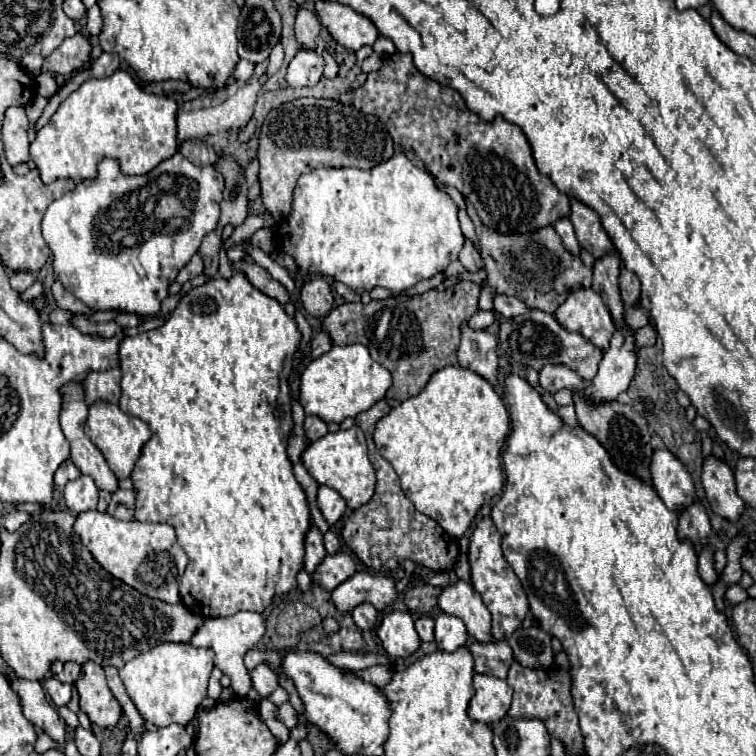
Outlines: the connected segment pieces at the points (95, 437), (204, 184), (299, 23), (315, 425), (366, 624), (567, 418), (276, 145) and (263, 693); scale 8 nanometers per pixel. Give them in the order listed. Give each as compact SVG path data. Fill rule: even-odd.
M97 402L89 408L85 434L101 450L101 454L105 456L109 468L115 472L117 478L129 478L131 476L143 444L151 438L151 430L143 420L139 420L131 414L125 414L125 412L121 412L121 408L117 404L107 404L107 402Z
M175 152L169 160L161 162L155 170L151 170L151 172L145 174L145 176L125 176L125 174L121 174L117 160L105 158L105 160L99 164L99 174L97 174L95 180L83 180L75 190L67 192L67 194L61 196L59 200L55 200L55 202L47 208L47 212L45 212L45 218L43 218L43 238L47 240L47 244L49 244L51 252L53 252L53 268L55 268L57 278L63 282L63 286L65 286L67 290L71 290L79 300L83 300L83 302L85 302L89 308L93 308L93 310L123 310L123 312L133 312L133 314L157 314L159 308L161 308L161 302L167 298L167 286L175 280L179 268L183 268L183 266L189 262L189 258L191 258L193 254L197 254L201 240L203 240L209 232L213 232L213 230L217 228L219 202L221 202L221 198L223 198L223 186L225 186L225 180L223 180L223 176L217 172L215 166L195 166L195 164L189 162L181 152ZM149 184L171 184L171 190L159 194L159 196L161 196L161 202L165 202L165 204L159 204L159 202L157 202L157 208L153 208L153 220L151 220L151 218L145 218L145 214L143 214L143 210L141 210L141 204L139 204L139 190L145 188L145 186L149 186ZM155 214L167 214L167 220L161 220L161 216L157 218Z
M299 10L297 14L297 20L295 20L295 40L299 42L301 48L305 50L315 50L317 44L317 36L321 32L321 24L315 16L315 12L309 12L309 10Z
M307 416L303 428L305 428L305 434L307 434L307 438L309 438L311 442L313 442L313 440L319 440L321 436L327 434L327 424L325 424L321 418L317 418L317 416Z
M359 604L353 612L353 622L361 628L361 630L373 630L377 626L379 620L379 612L371 606L371 604Z
M571 404L571 406L561 406L557 414L561 416L563 424L567 424L569 428L577 428L579 422L577 422L577 414L575 414L575 406L573 406L573 404Z
M299 98L295 102L287 102L267 114L267 118L261 124L259 132L259 182L261 182L261 200L265 208L273 214L275 220L285 220L291 214L293 204L293 188L301 174L311 172L315 168L361 168L369 170L385 160L389 160L395 154L393 140L383 126L383 122L377 116L363 114L355 106L341 104L337 100L327 98Z
M257 664L253 670L249 670L251 686L257 690L261 698L267 698L279 684L275 678L275 672L267 664Z

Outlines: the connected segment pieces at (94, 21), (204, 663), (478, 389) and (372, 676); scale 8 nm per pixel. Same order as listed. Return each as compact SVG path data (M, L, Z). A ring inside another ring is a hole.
M97 4L87 10L87 24L85 24L85 28L87 28L87 32L89 32L91 36L99 36L99 34L101 34L103 18L101 18L101 10L99 10Z
M159 644L155 648L151 648L145 654L139 654L137 658L129 660L121 670L121 680L127 688L127 694L131 696L131 700L135 702L135 706L139 708L139 712L143 714L143 718L151 724L157 726L167 726L167 724L183 724L187 726L195 712L197 706L201 704L201 700L207 696L207 682L213 670L213 652L211 648L195 648L191 644Z
M445 366L431 374L425 390L405 400L403 404L391 408L391 412L375 424L373 440L379 448L381 456L393 466L401 480L401 488L405 496L413 502L413 506L439 522L439 526L455 538L461 538L479 508L497 496L503 488L503 470L501 470L501 450L505 438L511 430L509 412L495 392L495 388L479 374L461 368L461 366Z
M371 666L371 668L365 668L365 670L355 670L353 674L359 676L361 680L369 682L369 684L375 684L375 686L383 688L391 680L393 670L389 666Z

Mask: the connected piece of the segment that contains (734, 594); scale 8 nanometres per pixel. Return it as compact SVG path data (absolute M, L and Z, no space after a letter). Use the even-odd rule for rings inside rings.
M733 584L733 586L729 586L729 588L727 588L727 592L725 592L725 598L729 600L729 604L737 606L737 604L745 602L745 600L749 598L749 594L747 594L747 590L745 590L745 588L741 588L739 584Z

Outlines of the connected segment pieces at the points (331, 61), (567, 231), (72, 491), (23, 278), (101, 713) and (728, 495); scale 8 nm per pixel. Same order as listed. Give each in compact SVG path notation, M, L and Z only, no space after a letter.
M325 50L323 54L323 60L325 60L325 78L335 78L337 76L337 72L339 72L339 66L337 66L337 62L335 62L335 58Z
M569 218L557 220L555 230L557 230L557 234L561 236L563 246L565 246L573 256L579 256L579 254L581 254L581 246L579 246L579 242L577 242L577 238L575 238L575 232L573 232L573 224L571 224L571 220L569 220Z
M79 476L77 480L67 482L67 486L63 490L65 506L73 514L95 510L97 508L97 496L99 496L99 490L97 490L95 482L91 480L91 476Z
M13 272L9 278L9 284L15 292L25 292L33 282L35 282L35 278L31 272Z
M85 662L83 676L77 680L75 686L79 686L81 710L89 716L93 724L103 728L113 728L119 722L123 708L109 690L105 672L99 664Z
M713 454L703 458L701 482L703 482L707 500L715 514L719 514L727 520L737 520L741 516L745 504L735 492L733 470L729 468L729 464L725 460L715 458Z

